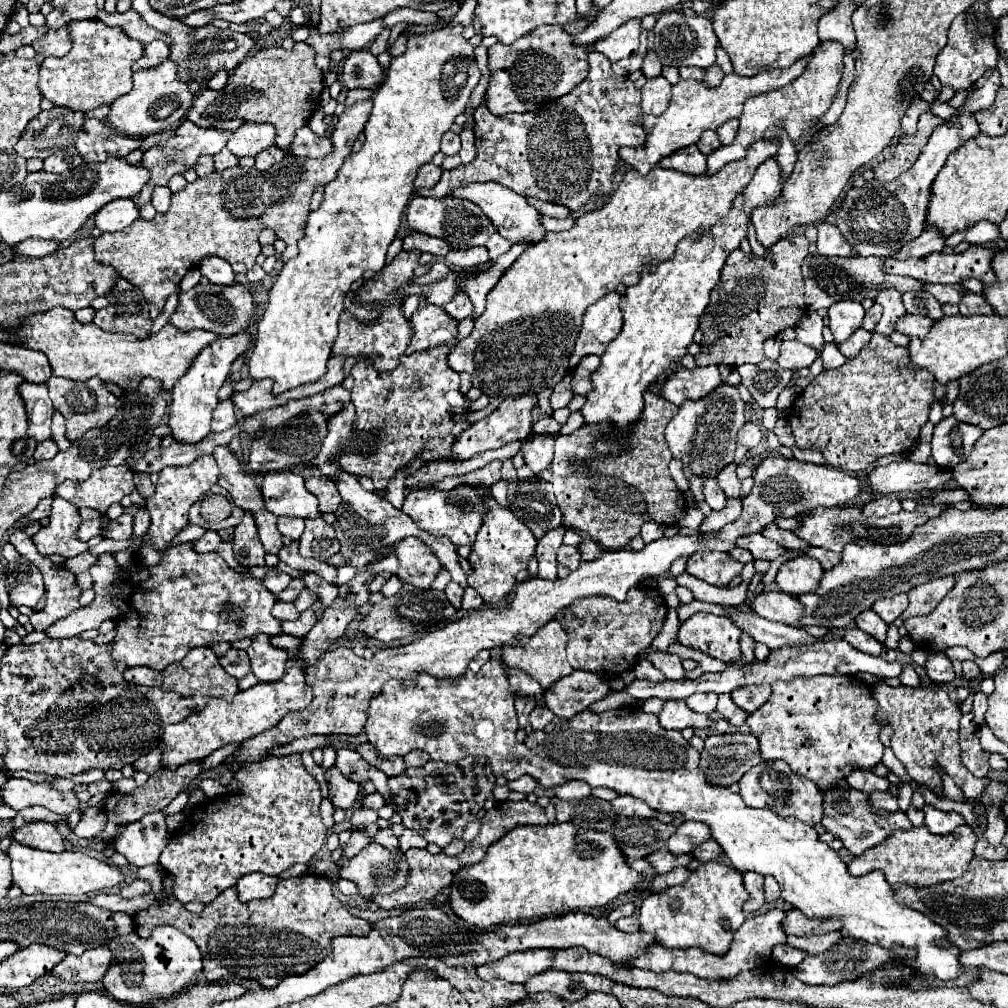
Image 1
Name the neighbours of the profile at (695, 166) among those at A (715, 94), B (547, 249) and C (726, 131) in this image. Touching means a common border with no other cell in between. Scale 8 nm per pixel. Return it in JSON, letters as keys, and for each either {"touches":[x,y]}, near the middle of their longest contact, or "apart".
{"A":{"touches":[675,151]},"B":{"touches":[681,171]},"C":"apart"}

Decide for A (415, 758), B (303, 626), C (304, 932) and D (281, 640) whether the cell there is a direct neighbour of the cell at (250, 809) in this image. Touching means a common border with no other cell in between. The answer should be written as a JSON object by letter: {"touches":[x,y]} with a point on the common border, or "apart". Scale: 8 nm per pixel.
{"A":"apart","B":"apart","C":{"touches":[219,894]},"D":"apart"}

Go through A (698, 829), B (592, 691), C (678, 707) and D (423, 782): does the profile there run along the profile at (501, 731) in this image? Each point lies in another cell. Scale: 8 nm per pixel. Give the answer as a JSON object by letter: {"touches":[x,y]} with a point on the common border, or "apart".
{"A":{"touches":[703,823]},"B":{"touches":[574,715]},"C":{"touches":[664,727]},"D":{"touches":[466,757]}}

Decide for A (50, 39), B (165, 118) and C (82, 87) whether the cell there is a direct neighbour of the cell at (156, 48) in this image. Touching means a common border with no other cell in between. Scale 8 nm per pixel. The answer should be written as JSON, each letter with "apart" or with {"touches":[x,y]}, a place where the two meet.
{"A":"apart","B":{"touches":[151,67]},"C":{"touches":[137,59]}}

